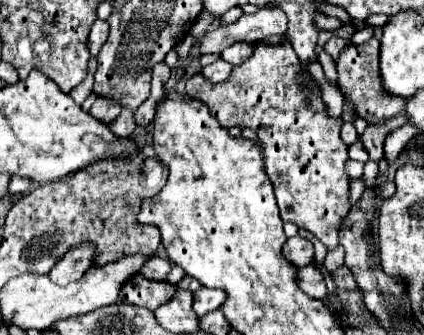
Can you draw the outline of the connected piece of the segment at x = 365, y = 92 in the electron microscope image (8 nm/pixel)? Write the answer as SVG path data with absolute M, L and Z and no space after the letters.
M371 37L367 43L361 45L347 45L337 59L337 73L341 93L353 103L355 111L369 125L385 123L397 113L405 111L407 101L399 99L399 95L387 95L387 91L383 91L383 83L379 79L379 41L375 37Z

